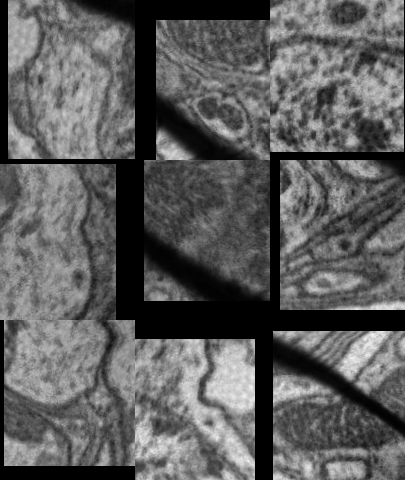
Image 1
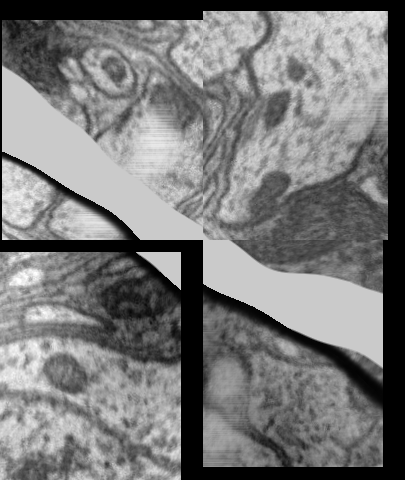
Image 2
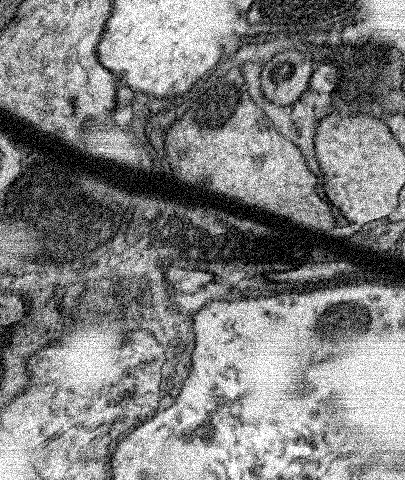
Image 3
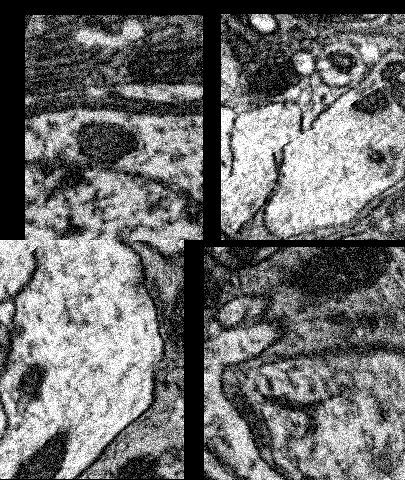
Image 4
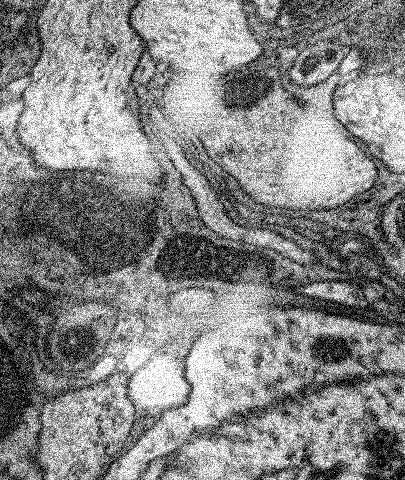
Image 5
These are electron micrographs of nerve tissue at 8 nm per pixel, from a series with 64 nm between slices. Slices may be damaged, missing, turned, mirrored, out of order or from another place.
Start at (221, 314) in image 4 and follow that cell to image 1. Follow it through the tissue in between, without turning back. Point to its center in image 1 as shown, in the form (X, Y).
(335, 474)

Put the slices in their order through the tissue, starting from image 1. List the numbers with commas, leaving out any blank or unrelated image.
1, 5, 2, 3, 4

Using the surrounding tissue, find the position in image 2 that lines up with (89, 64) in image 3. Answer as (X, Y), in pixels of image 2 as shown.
(281, 38)

